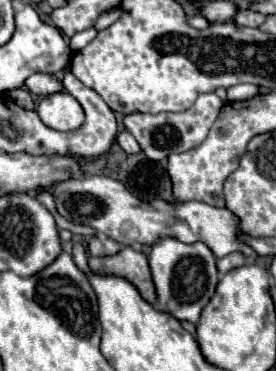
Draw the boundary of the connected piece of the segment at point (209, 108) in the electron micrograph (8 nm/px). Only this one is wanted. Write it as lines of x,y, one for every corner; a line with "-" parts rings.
208,92
208,94
200,94
198,100
194,102
194,106
186,112
180,112
180,114
176,114
176,112
128,114
124,118
124,126
134,134
140,148
144,150
144,154
150,160
162,160
162,158
168,158
172,152
186,152
186,150
198,146
208,136
208,130
214,124
214,120
218,118
222,106
224,106
224,102
214,92

